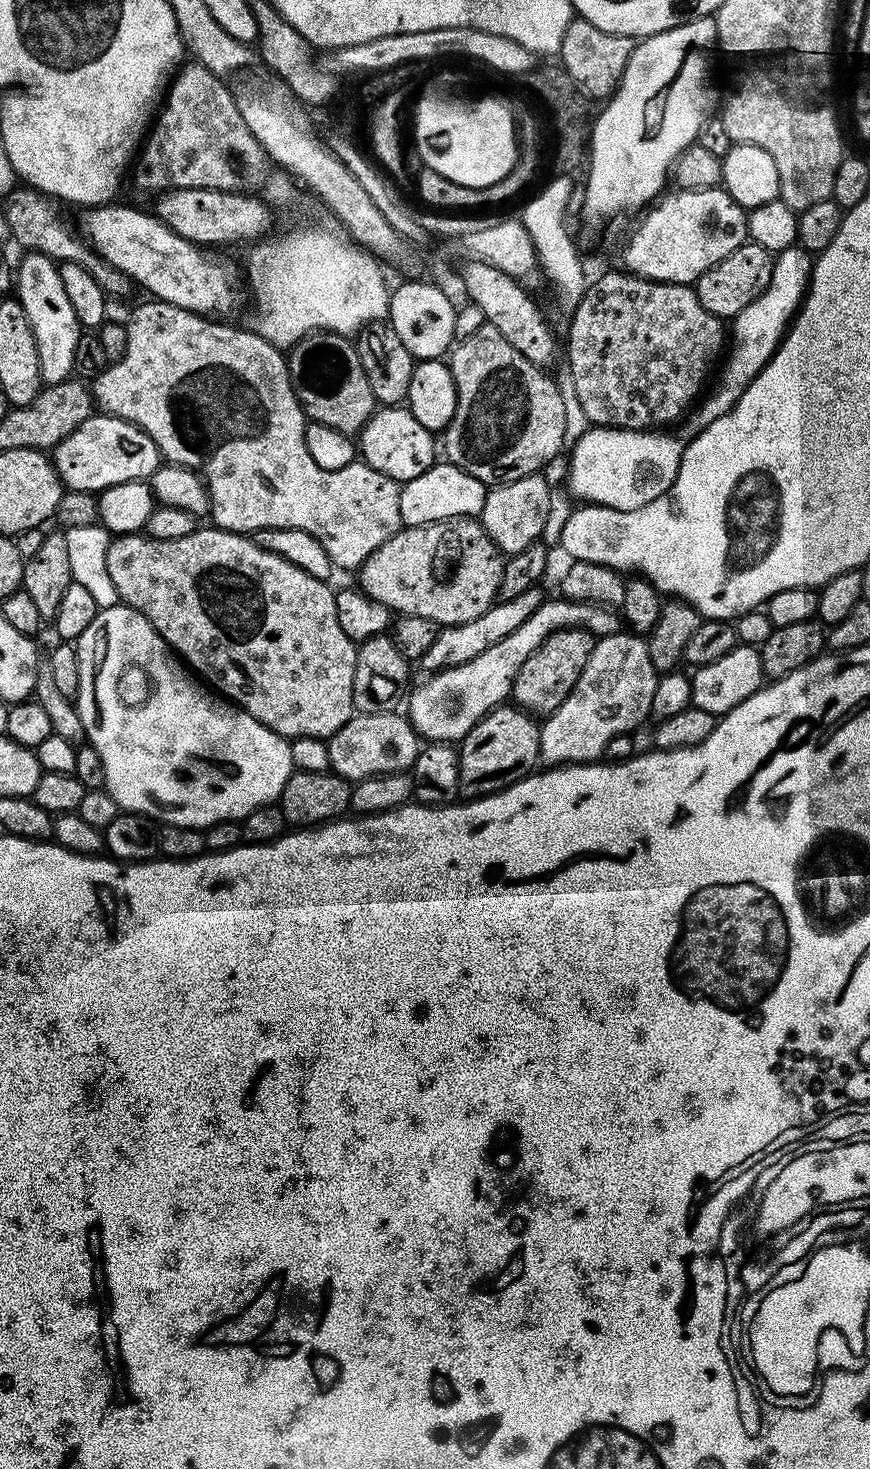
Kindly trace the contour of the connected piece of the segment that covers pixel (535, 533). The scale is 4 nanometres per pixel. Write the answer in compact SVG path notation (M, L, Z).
M544 474L518 478L518 482L506 482L488 488L486 502L478 517L486 534L498 545L505 557L526 550L526 546L541 539L548 515L552 512L552 488Z

